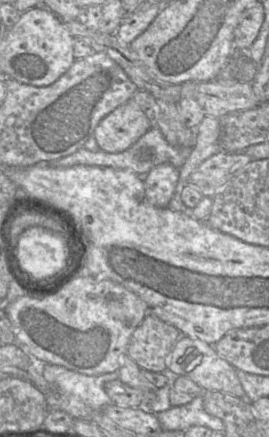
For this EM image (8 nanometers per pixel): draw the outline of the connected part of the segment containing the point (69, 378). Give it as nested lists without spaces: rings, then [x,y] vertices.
[[[54,364],[43,365],[43,377],[50,388],[46,392],[49,410],[61,410],[68,413],[73,419],[87,418],[94,412],[102,411],[104,407],[112,404],[104,390],[104,384],[119,378],[119,372],[114,371],[100,375],[85,375]]]

